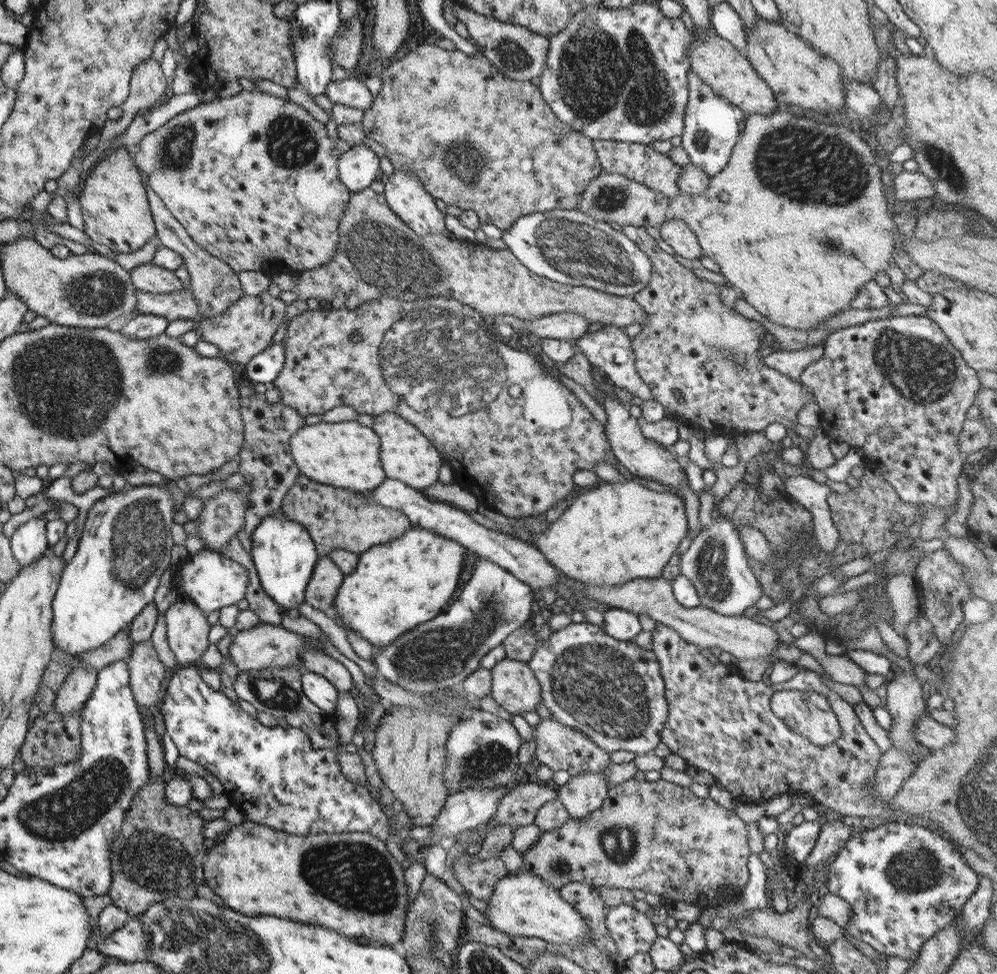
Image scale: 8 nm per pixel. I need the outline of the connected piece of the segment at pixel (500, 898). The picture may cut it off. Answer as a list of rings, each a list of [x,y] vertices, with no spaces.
[[[530,872],[507,874],[500,878],[494,884],[482,913],[487,918],[488,926],[505,935],[541,938],[547,943],[565,944],[571,948],[591,944],[591,931],[578,915],[578,910],[560,897],[558,889],[545,884]]]

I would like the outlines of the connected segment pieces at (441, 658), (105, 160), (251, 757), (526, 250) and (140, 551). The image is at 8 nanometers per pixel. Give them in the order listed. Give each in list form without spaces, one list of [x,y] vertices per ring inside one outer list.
[[[477,557],[471,578],[463,584],[457,598],[441,614],[374,651],[372,663],[377,675],[411,693],[427,695],[442,688],[455,689],[478,667],[486,652],[501,645],[513,629],[522,626],[532,605],[533,592],[528,584],[485,557]]]
[[[125,147],[112,148],[101,156],[94,166],[84,173],[83,188],[77,200],[83,218],[83,231],[93,242],[103,244],[110,254],[129,254],[139,250],[143,244],[156,236],[154,222],[146,199],[145,182],[141,180],[138,168],[133,164],[130,152]]]
[[[197,665],[178,666],[168,672],[165,692],[161,693],[158,708],[162,714],[165,731],[177,752],[200,764],[223,785],[230,804],[239,808],[247,822],[262,824],[272,830],[287,834],[307,836],[321,832],[368,832],[379,840],[387,840],[391,824],[381,805],[367,791],[366,786],[345,779],[337,765],[337,745],[314,749],[309,738],[299,728],[265,727],[258,719],[247,715],[237,701],[231,701],[223,693],[205,685],[197,671]]]
[[[573,209],[533,212],[514,220],[503,232],[508,252],[528,272],[556,283],[587,287],[619,297],[629,297],[648,285],[650,258],[621,231]]]
[[[172,482],[163,486],[143,484],[93,502],[93,506],[85,514],[75,553],[62,569],[59,582],[55,585],[51,604],[54,647],[57,646],[62,652],[68,652],[73,658],[77,658],[84,651],[97,648],[120,628],[129,626],[133,617],[153,601],[159,576],[170,566],[170,530],[173,524],[171,493],[175,487]]]

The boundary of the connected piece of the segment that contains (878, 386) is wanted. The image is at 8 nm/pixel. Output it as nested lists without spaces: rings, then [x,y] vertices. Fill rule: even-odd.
[[[925,315],[908,316],[888,316],[885,319],[874,319],[866,321],[863,324],[837,329],[823,340],[823,354],[821,358],[807,365],[798,378],[811,392],[815,402],[821,411],[819,426],[825,431],[825,434],[831,440],[845,442],[849,447],[857,447],[863,450],[863,465],[871,473],[881,476],[897,494],[899,500],[905,504],[913,505],[933,505],[939,508],[950,510],[956,502],[958,488],[956,479],[962,471],[963,456],[959,454],[958,438],[965,420],[967,408],[975,403],[976,392],[979,388],[975,371],[962,359],[960,352],[947,340],[939,325],[927,318]],[[883,425],[890,426],[893,429],[894,436],[890,440],[881,440],[878,435],[878,428]]]

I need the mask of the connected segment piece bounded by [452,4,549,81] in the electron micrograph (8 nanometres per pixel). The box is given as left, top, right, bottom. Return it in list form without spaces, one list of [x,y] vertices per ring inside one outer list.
[[[455,4],[452,12],[456,21],[465,26],[469,33],[469,39],[475,41],[479,52],[500,74],[517,81],[529,81],[540,75],[545,64],[547,47],[549,47],[548,36],[533,34],[534,32],[531,32],[527,27],[489,20],[489,18],[475,14],[475,12],[469,11],[459,4]]]

